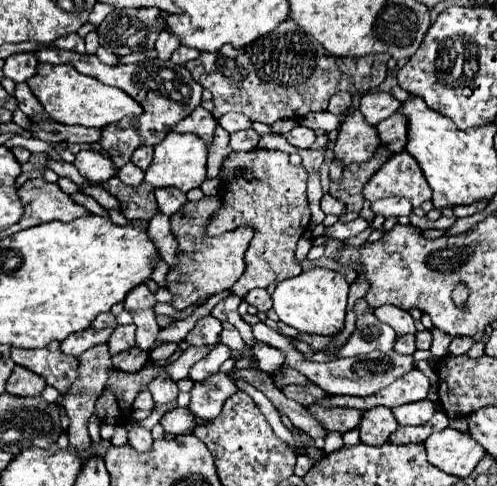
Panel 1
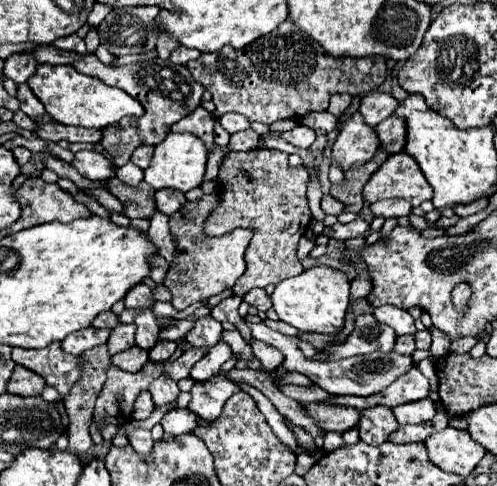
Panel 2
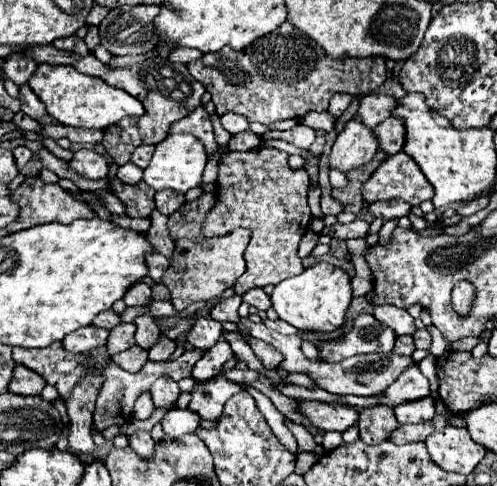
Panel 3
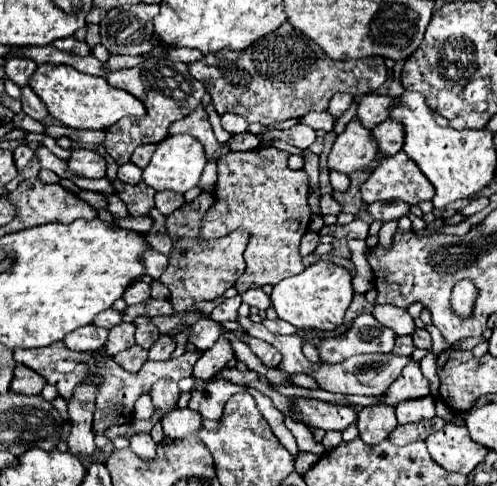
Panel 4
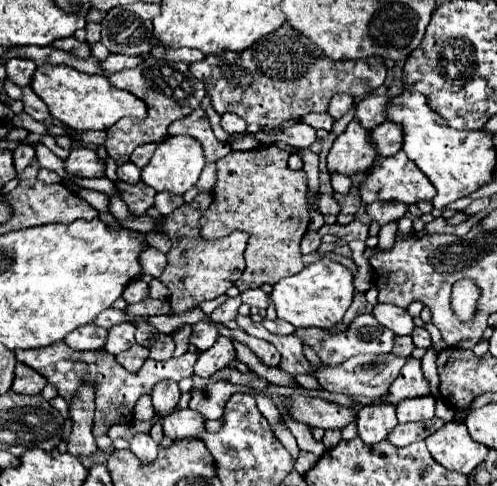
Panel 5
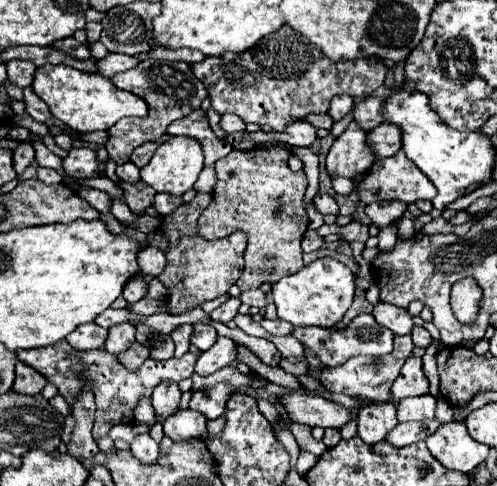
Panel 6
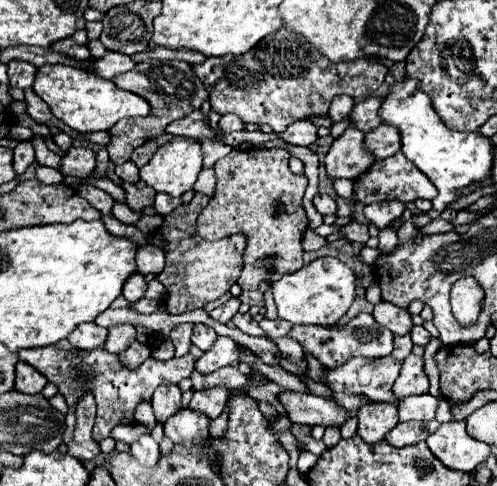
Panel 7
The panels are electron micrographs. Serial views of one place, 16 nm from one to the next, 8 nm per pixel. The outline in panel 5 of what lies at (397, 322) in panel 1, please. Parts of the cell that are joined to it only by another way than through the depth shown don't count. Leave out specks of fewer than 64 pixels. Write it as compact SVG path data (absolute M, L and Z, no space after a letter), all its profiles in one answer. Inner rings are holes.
M376 304L372 314L382 326L390 328L394 334L412 334L414 322L404 308L398 308L392 304Z

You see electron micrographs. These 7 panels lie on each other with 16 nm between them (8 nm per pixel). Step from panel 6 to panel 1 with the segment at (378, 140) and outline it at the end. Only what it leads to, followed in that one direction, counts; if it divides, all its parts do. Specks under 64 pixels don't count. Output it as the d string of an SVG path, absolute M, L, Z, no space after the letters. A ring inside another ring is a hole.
M392 114L390 118L386 118L384 122L380 122L378 126L376 126L376 132L378 132L378 136L380 136L380 140L382 140L382 146L386 148L386 150L390 150L392 154L396 154L396 152L402 152L404 150L404 144L406 144L406 132L408 128L406 128L406 124L404 124L404 118L402 116L396 116L396 114Z

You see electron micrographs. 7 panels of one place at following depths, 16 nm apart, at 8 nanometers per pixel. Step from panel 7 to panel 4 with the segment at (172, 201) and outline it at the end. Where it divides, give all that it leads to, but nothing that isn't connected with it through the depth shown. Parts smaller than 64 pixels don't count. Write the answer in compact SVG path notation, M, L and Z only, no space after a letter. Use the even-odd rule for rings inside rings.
M158 192L156 194L156 208L164 216L172 214L182 204L184 204L184 196L182 194L174 194L174 192Z

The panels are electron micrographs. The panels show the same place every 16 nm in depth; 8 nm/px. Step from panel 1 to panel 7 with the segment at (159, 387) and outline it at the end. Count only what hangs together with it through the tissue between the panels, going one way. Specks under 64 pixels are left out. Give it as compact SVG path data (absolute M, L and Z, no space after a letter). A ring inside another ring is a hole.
M166 384L164 388L158 388L152 396L152 408L154 416L160 424L164 424L170 416L182 410L182 392L176 384Z

